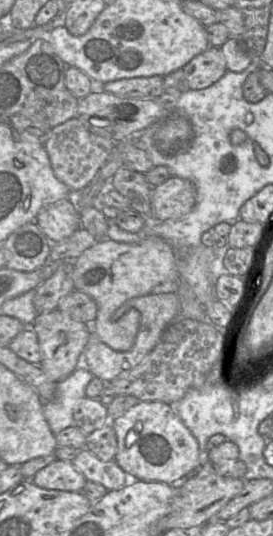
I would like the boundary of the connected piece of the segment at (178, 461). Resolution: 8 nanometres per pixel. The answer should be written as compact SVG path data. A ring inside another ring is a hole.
M140 401L122 416L110 420L117 437L114 461L141 481L171 484L187 478L202 465L202 451L191 431L175 413L172 405L160 401Z

